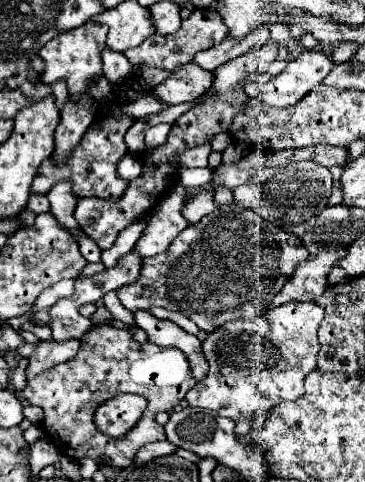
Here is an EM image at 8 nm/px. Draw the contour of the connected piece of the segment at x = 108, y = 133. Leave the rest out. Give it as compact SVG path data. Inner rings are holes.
M125 114L97 116L97 122L93 122L91 128L83 134L79 146L69 154L65 164L59 166L51 156L41 164L41 170L31 184L31 194L49 194L49 190L57 182L69 182L77 198L103 198L117 202L129 186L129 182L117 174L117 164L125 154L129 154L129 148L125 144L125 132L131 128L131 124L133 118Z

